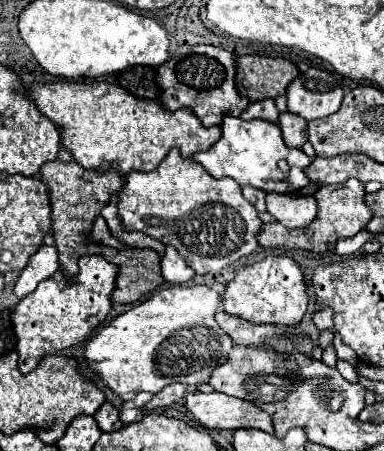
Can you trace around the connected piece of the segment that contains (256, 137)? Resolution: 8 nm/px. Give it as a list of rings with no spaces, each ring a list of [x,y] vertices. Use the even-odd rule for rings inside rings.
[[[227,115],[221,123],[223,135],[221,139],[205,153],[195,153],[195,161],[205,167],[211,177],[231,177],[239,185],[251,185],[257,189],[263,189],[267,193],[291,193],[297,189],[303,189],[309,185],[309,179],[305,175],[307,165],[311,159],[301,149],[289,149],[281,137],[281,129],[277,123],[267,123],[261,119],[245,121],[241,117]],[[285,159],[289,163],[289,173],[283,173],[279,169],[279,161]]]

